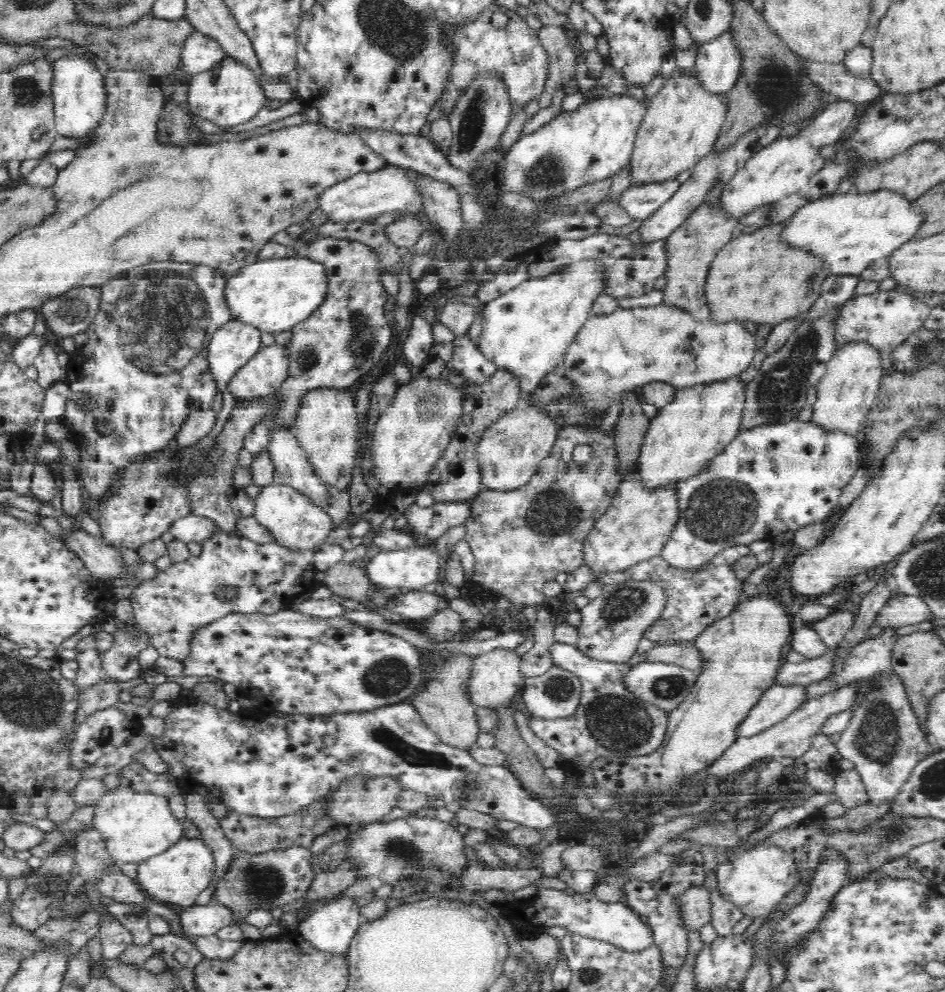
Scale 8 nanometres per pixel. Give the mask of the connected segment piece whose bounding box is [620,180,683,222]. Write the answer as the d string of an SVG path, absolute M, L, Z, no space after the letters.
M671 181L664 185L629 188L629 192L620 200L632 221L642 222L656 214L664 204L668 204L682 189L682 182Z

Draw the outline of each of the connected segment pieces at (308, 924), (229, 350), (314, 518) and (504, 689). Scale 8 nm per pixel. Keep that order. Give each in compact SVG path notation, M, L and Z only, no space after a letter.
M341 899L320 906L316 914L297 926L296 933L317 953L347 960L352 940L362 924L363 916L359 913L356 901Z
M234 320L212 336L208 345L209 373L218 390L225 391L231 378L262 348L260 333Z
M279 483L263 488L256 498L254 517L264 527L277 546L296 553L318 553L334 530L332 519L315 506L312 506L301 494Z
M494 650L478 656L469 668L465 696L477 709L499 710L505 703L510 703L513 700L512 696L516 696L525 684L525 678L520 673L520 664L521 658L516 652Z

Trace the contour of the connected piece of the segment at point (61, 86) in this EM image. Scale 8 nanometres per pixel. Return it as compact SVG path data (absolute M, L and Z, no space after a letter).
M70 56L52 63L52 104L57 132L62 136L79 138L96 129L104 116L104 76L102 67L95 61Z

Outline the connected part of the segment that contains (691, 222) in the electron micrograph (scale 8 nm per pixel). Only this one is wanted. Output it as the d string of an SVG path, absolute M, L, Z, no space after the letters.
M702 204L692 216L676 232L672 232L665 240L663 246L663 257L665 258L665 279L667 284L663 290L662 304L668 308L675 308L680 312L685 312L689 316L693 316L696 322L706 322L711 320L708 307L705 305L704 287L707 272L715 256L730 242L731 232L738 222L729 221L722 216L722 213L717 210L709 210Z

